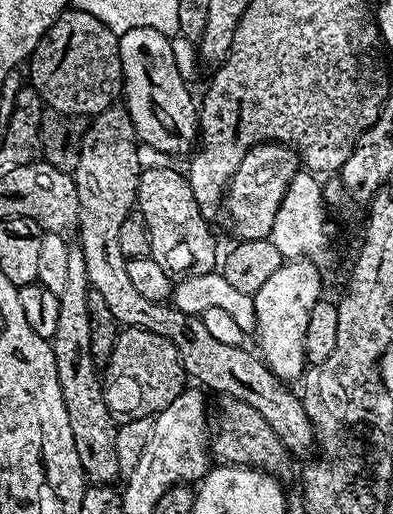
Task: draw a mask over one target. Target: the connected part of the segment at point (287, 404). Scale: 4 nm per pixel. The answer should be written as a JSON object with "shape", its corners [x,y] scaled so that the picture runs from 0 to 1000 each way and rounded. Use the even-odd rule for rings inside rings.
{"shape":[[[318,206],[277,208],[226,233],[219,265],[204,290],[204,313],[183,339],[193,375],[204,383],[204,422],[193,465],[214,492],[214,523],[224,531],[232,560],[244,570],[254,570],[254,578],[265,578],[265,588],[275,593],[285,617],[295,617],[295,625],[313,638],[354,636],[377,640],[387,648],[407,648],[407,656],[427,656],[438,671],[448,671],[463,696],[463,720],[481,735],[486,730],[499,743],[517,745],[517,749],[504,747],[517,755],[537,753],[545,761],[560,761],[562,770],[585,770],[608,776],[623,788],[641,788],[651,804],[662,804],[662,811],[672,811],[672,819],[692,827],[702,850],[712,850],[712,858],[728,868],[740,887],[779,883],[786,887],[791,883],[786,877],[796,879],[804,870],[799,829],[794,819],[784,819],[784,804],[774,796],[766,767],[756,759],[735,761],[728,755],[735,751],[720,739],[705,737],[679,714],[674,698],[659,695],[644,681],[636,685],[626,683],[623,673],[567,671],[562,663],[550,663],[550,656],[529,648],[511,617],[461,607],[458,601],[425,593],[420,588],[366,578],[366,570],[354,570],[326,541],[323,504],[316,492],[305,492],[305,438],[316,432],[316,422],[326,422],[326,414],[344,409],[351,391],[351,342],[356,339],[351,286],[356,288],[356,278],[341,261],[336,228]]]}

